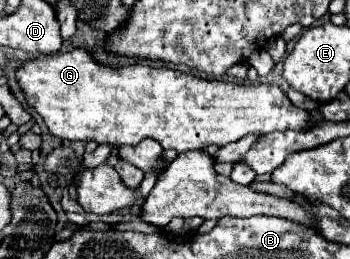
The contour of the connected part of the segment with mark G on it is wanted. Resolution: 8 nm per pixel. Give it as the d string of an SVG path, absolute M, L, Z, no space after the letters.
M74 48L70 52L58 52L58 54L50 54L50 56L38 56L38 58L30 58L26 60L18 70L16 70L16 80L18 80L18 86L20 90L24 92L28 104L42 116L42 120L46 122L50 134L62 138L62 140L96 140L98 144L112 144L112 146L122 146L122 144L138 144L142 142L144 138L154 138L162 144L162 148L174 148L178 152L186 152L186 150L200 150L200 148L206 148L210 144L216 144L216 146L226 146L230 142L236 142L240 140L242 136L246 134L268 134L268 132L274 132L274 130L302 130L304 126L308 126L308 112L302 110L302 108L296 108L288 96L280 90L278 84L234 84L234 82L222 82L222 80L204 80L204 78L198 78L194 74L186 74L186 72L178 72L178 70L172 70L172 68L152 68L152 66L146 66L146 64L130 64L130 66L122 66L122 68L110 68L110 66L104 66L100 62L94 60L94 56L90 54L90 50L84 50L84 48Z

